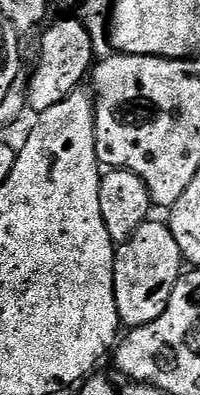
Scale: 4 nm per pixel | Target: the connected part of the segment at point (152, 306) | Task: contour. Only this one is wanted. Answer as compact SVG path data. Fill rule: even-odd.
M151 218L136 229L127 240L117 245L114 254L114 297L118 319L127 329L139 328L164 314L168 306L168 298L172 298L172 290L183 275L184 261L180 246L176 246L176 238L172 238L169 223L162 224L157 218Z

